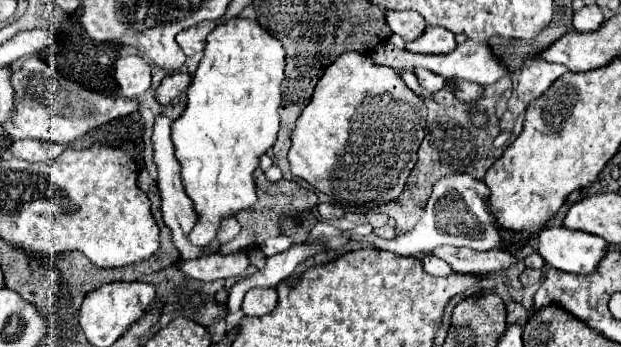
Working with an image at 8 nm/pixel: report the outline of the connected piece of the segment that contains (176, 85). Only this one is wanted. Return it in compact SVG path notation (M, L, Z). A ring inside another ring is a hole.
M178 72L178 74L168 74L164 80L162 80L162 84L160 84L160 88L156 90L156 98L158 98L158 102L160 104L172 104L172 100L174 98L178 98L182 92L186 92L186 88L190 86L190 74L182 74L182 72Z

